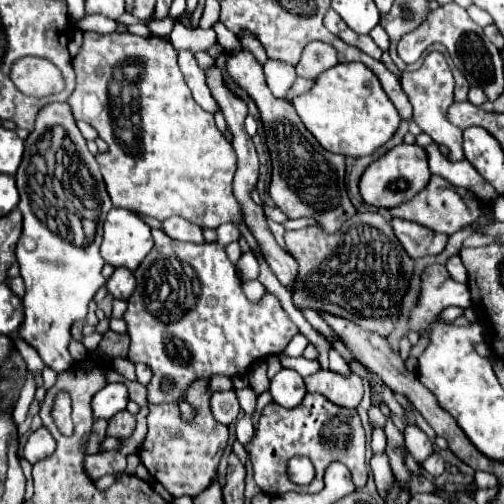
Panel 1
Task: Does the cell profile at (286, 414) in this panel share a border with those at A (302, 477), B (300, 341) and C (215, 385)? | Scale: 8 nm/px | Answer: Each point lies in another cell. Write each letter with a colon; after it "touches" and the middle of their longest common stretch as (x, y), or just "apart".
A: touches (288, 472)
B: apart
C: apart

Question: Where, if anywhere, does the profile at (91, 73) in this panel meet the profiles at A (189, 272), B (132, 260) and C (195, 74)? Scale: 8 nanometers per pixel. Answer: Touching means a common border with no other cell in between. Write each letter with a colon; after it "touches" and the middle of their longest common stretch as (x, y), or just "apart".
A: touches (225, 223)
B: touches (126, 209)
C: touches (189, 87)

